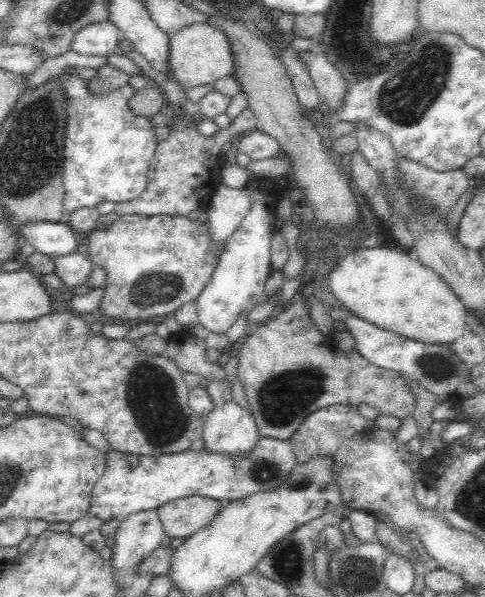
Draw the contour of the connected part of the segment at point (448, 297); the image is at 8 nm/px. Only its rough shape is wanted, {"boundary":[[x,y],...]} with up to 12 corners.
{"boundary":[[408,249],[343,256],[328,291],[355,317],[444,345],[465,304]]}

